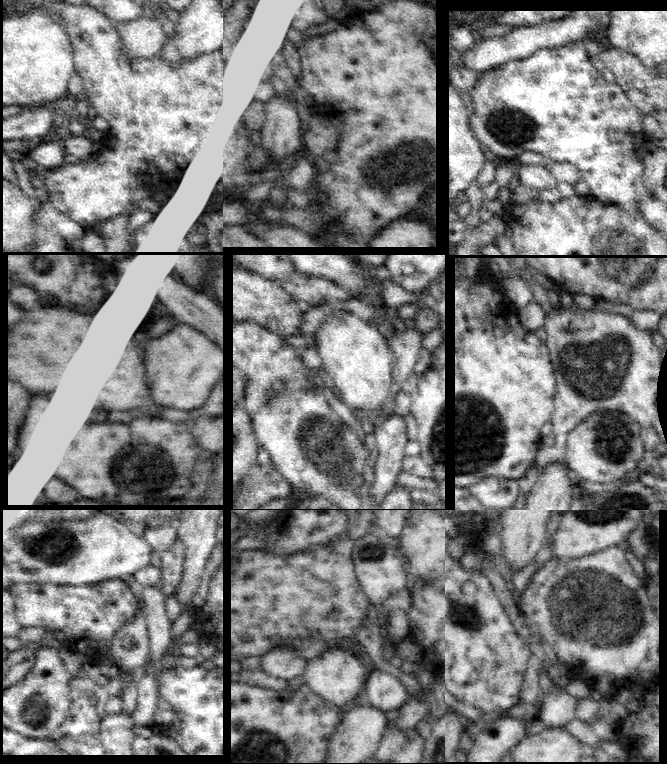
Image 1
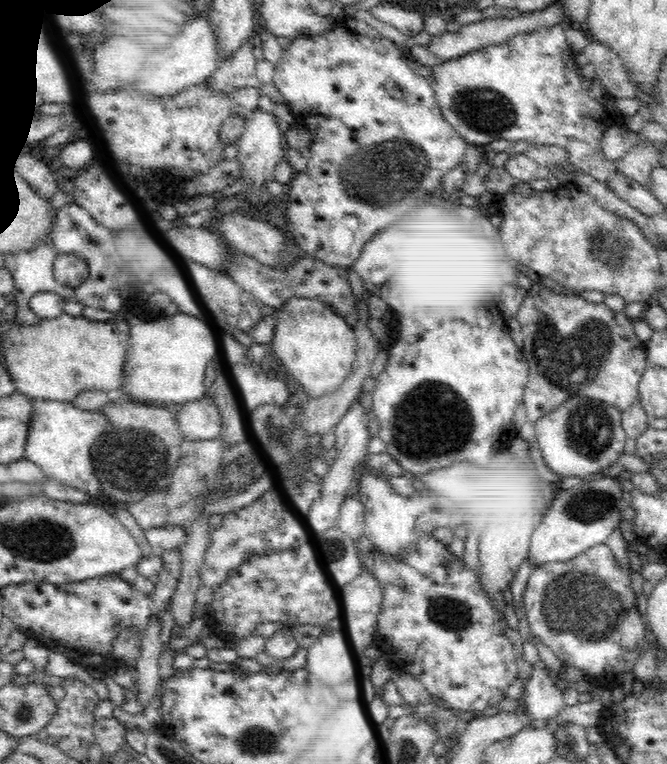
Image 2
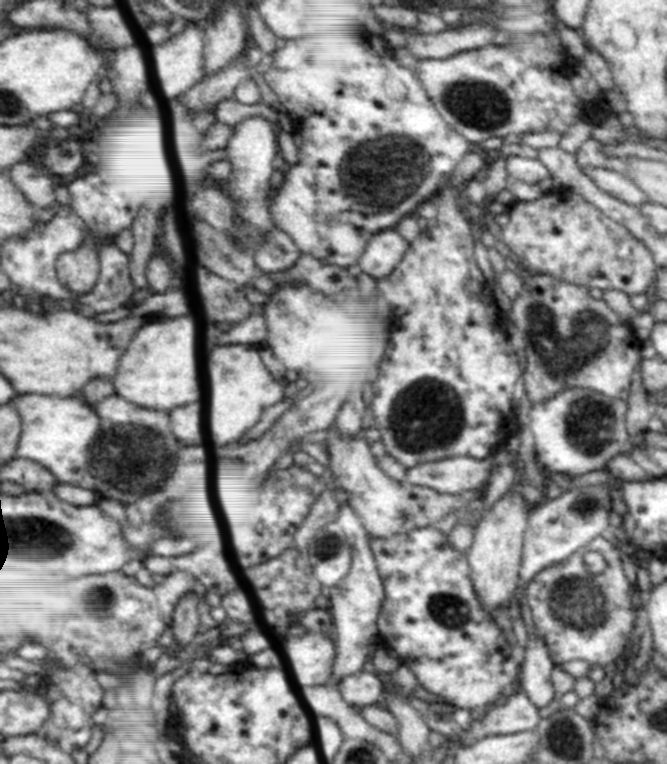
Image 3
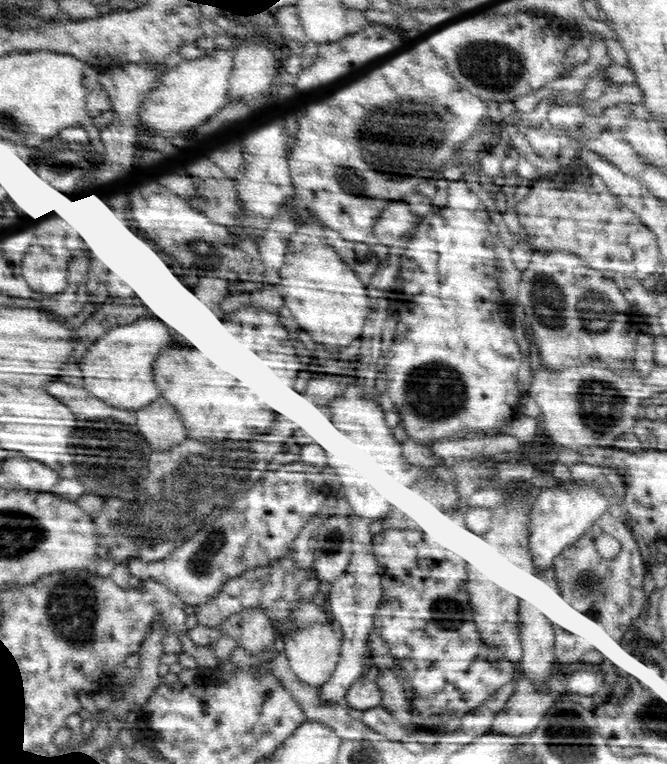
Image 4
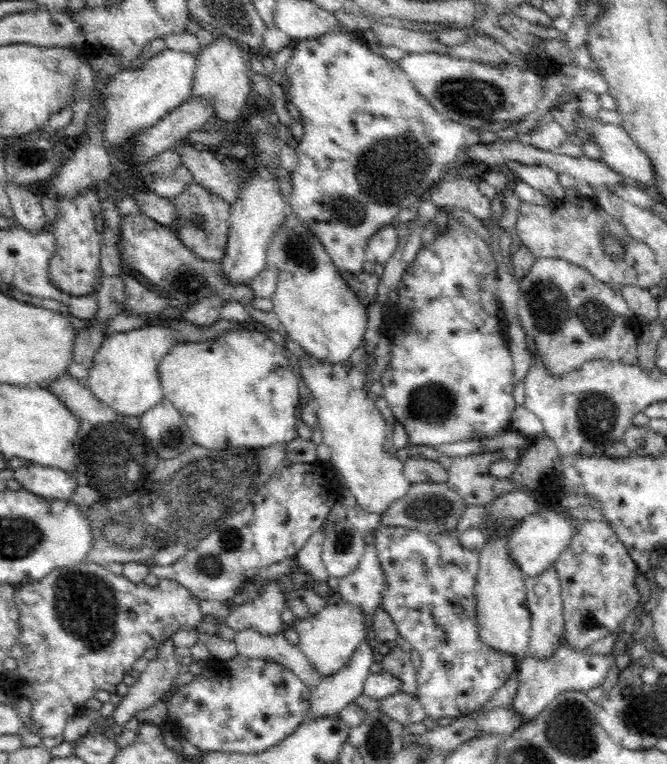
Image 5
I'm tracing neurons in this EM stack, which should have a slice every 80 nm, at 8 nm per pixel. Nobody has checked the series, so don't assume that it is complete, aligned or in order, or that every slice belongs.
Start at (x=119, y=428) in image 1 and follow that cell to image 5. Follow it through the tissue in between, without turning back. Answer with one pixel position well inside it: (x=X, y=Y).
(x=27, y=422)

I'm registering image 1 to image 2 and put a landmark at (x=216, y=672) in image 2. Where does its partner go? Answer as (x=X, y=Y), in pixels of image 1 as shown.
(x=215, y=674)

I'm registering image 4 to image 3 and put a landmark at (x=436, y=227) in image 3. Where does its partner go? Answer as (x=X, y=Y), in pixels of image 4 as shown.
(x=449, y=202)

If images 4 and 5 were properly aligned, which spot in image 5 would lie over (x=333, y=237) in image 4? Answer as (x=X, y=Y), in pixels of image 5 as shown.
(x=329, y=265)

